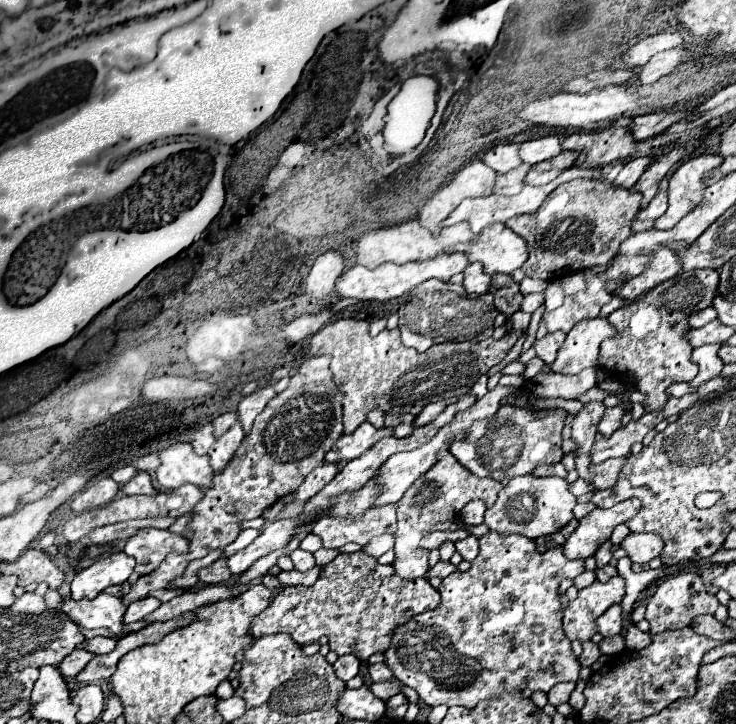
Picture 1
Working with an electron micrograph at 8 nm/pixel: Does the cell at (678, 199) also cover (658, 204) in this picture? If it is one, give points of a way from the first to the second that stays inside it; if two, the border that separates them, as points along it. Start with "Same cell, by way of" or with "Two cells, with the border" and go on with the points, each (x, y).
Two cells, with the border (636, 220), (650, 220), (652, 222), (655, 221), (655, 219), (662, 217), (665, 214), (665, 211), (667, 211), (667, 209), (669, 208), (668, 191)

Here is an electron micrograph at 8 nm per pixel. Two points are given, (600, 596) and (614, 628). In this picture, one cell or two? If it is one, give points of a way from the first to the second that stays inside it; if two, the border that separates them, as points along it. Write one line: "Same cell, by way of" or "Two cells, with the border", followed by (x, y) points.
Two cells, with the border (598, 632), (596, 620), (611, 605), (621, 603)

